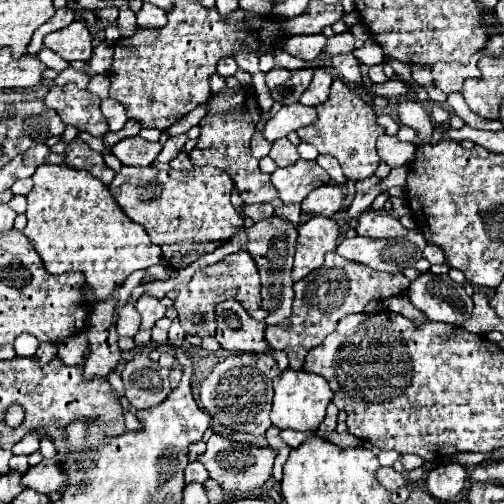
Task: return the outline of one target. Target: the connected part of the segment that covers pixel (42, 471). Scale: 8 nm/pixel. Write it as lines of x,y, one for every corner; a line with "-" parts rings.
58,457
42,459
42,463
30,467
22,475
22,487
34,489
34,491
42,491
42,493
60,491
64,485
68,485
68,481
64,481
64,477
60,473

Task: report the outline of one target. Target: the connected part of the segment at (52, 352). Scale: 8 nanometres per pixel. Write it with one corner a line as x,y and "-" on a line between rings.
40,343
40,347
36,349
32,359
36,359
38,363
46,363
46,361
52,361
56,357
56,353
58,353
56,345
52,345
52,343

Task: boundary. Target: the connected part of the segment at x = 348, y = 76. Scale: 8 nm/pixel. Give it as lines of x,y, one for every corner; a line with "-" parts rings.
352,53
332,57
332,69
350,83
360,81
360,65
358,65
358,59

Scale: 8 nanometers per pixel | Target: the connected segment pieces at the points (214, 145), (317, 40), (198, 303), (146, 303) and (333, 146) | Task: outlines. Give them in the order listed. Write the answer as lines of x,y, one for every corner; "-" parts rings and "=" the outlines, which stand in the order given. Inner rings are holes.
252,87
242,89
224,89
208,99
208,115
202,125
202,133
198,137
198,145
190,153
194,165
212,165
226,171
236,183
244,203
270,203
276,199
276,189
270,183
270,175
258,169
258,159
250,153
250,139
260,121
260,105
=
322,33
320,35
294,35
292,39
284,41
284,51
288,51
290,55
302,61
312,61
322,55
326,41
328,37
324,37
=
238,251
238,253
232,253
228,255
226,259
210,265
210,267
204,267
204,269
198,269
194,273
194,277
190,279
190,283
186,285
180,285
178,289
170,291
167,295
168,298
174,301
174,307
178,311
178,319
184,327
186,333
190,335
198,335
198,337
204,337
204,335
214,335
216,331
216,317
214,317
214,307
224,301
224,299
236,299
242,303
242,307
246,307
246,311
262,321
266,317
266,311
262,309
262,299
260,299
260,277
258,277
258,271
256,271
256,263
252,257
248,257
248,253
244,251
-
200,313
202,315
202,323
194,323
194,315
=
142,295
138,301
136,301
136,309
142,317
142,323
140,323
140,331
144,329
152,329
154,323
164,317
166,313
166,307
156,299
156,297
150,297
150,295
=
334,79
330,97
316,105
318,109
318,121
314,125
298,129
298,135
304,143
312,143
318,153
328,153
338,159
342,165
342,171
348,179
360,181
366,177
372,177
380,157
376,153
376,139
384,133
380,125
376,125
376,115
370,103
362,101
342,79

